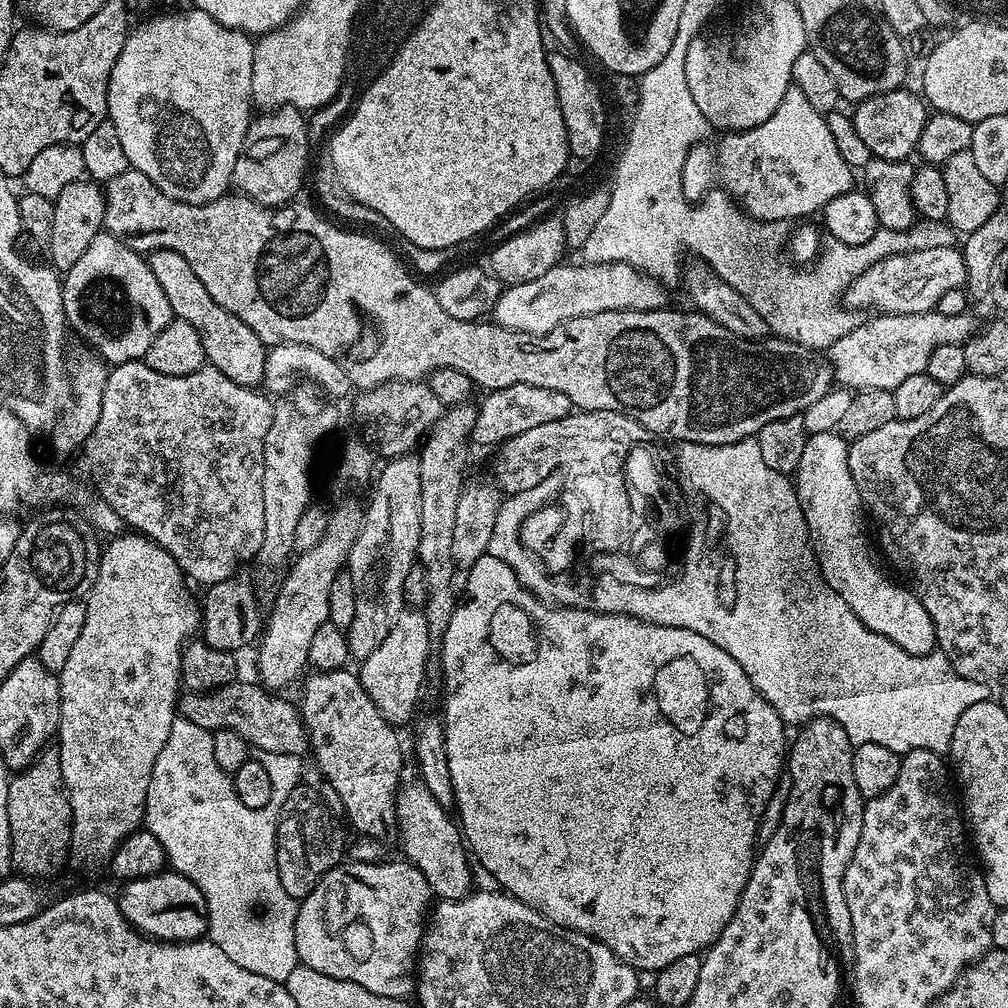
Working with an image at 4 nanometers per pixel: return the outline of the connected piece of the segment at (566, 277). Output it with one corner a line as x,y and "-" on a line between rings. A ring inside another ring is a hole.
561,262
534,282
522,282
505,287
496,300
495,323
511,332
545,336
554,326
579,316
599,312
652,312
669,303
665,285
654,276
629,264
572,265

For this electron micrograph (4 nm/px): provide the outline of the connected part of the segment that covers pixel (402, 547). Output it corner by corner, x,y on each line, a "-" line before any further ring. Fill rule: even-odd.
388,468
384,473
375,477
371,485
372,497
364,508
364,521
362,530
354,542
354,546
348,555
346,565
347,575
354,582
354,620
346,630
348,637
348,654
353,661
363,662
374,650
382,644
382,638
390,634
390,626
398,618
398,614
404,611
404,587
406,586
406,574
417,563
416,551
418,550
418,534
422,526
422,498
420,497
419,471
408,468

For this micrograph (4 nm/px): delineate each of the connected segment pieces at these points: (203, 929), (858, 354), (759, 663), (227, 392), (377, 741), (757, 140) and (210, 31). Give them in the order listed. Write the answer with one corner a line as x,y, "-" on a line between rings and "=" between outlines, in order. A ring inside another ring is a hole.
165,870
155,876
127,881
123,888
124,893
119,893
118,903
122,914
137,932
154,940
173,942
198,940
207,933
208,903
202,890
198,890
198,886
190,882
190,878
=
935,310
918,314
873,315
873,320
857,323
850,334
842,334
838,342
827,349
826,359
832,365
837,385
849,390
861,388
886,388
893,390
906,378
928,371
930,354
938,346
963,345
978,327
972,314
942,314
=
745,438
729,444
684,444
683,450
682,458
678,462
678,468
680,468
678,480
704,480
704,484
700,484
700,488
704,488
700,496
708,500
708,512
712,512
712,520
708,520
708,540
712,540
712,536
728,536
728,560
692,560
696,568
688,564
688,572
684,574
683,579
680,579
676,592
644,594
641,597
629,597
625,600
605,599
600,604
600,612
633,616
639,620
645,620
648,624
658,626
694,630
694,634
702,634
702,638
710,638
714,646
726,650
726,654
730,654
730,658
734,658
734,662
738,662
738,666
746,670
750,682
754,682
754,686
764,695
766,702
774,706
776,713
784,719
785,725
803,726
818,716
829,716
831,720
844,727
853,746
866,742
878,742
878,746
886,746
886,750
894,750
901,754
923,748
931,752
947,753
952,747
954,726
958,726
958,718
966,710
970,710
974,702
989,699
989,685
982,680
962,678
954,670
952,663
946,659
944,653
939,650
933,650
927,656
915,656
896,645
890,638
868,629
855,616
854,611
850,610
850,606
843,601
843,598
828,588
820,568
816,565
816,555
812,553
812,546
808,543
808,527
800,509
793,481
785,473
770,470
770,466
766,466
766,461
762,458
762,450
758,450
756,439
=
131,360
125,364
115,365
106,378
106,390
102,390
102,414
98,414
98,426
84,443
82,457
88,463
88,472
92,475
92,484
96,487
96,496
105,500
118,514
118,518
129,529
135,530
139,535
148,537
158,546
162,546
180,564
181,572
187,577
208,587
225,581
230,576
241,571
240,564
250,561
257,555
262,544
263,530
265,529
265,511
262,506
262,480
263,480
263,446
266,442
267,431
270,430
273,416
273,401
263,391
256,388
247,388
238,382
230,382
222,370
205,366
194,370
194,374
185,376
171,376
158,374
158,370
150,370
143,360
=
337,670
334,672
313,671
312,677
304,684
304,697
298,700
300,716
304,719
304,728
308,731
311,755
316,755
316,764
322,775
328,779
336,791
348,814
347,823
357,829
357,833
375,836
377,840
387,841
388,831
396,828
396,793
402,787
400,771
404,768
404,752
400,749
397,729
374,706
360,684
355,671
=
794,86
786,90
782,102
778,102
778,110
774,110
774,114
766,118
766,122
745,132
729,132
721,137
720,145
716,148
716,156
708,142
693,144
692,149
688,151
682,176
682,190
687,200
703,200
713,187
712,179
717,172
720,175
719,187
749,216
756,220
793,222
792,220
798,219
799,216
812,216
815,212
817,215
828,205
830,198
838,198
838,194
853,191
854,169
846,166
842,154
838,154
838,145
830,135
825,113
814,110
814,106
810,106
809,100
802,95
802,90
=
189,7
188,12
172,12
169,16
156,16
145,24
140,24
129,31
126,42
122,46
122,54
118,54
118,62
114,62
112,73
108,79
108,115
112,121
114,130
118,130
118,139
122,141
122,150
126,150
126,158
129,165
137,168
162,194
174,198
178,202
190,202
191,204
205,204
217,200
225,195
232,184
234,174
234,162
238,162
238,154
244,145
246,130
254,119
254,105
252,103
252,87
250,86
250,74
254,66
254,40
247,32
239,32
237,28
222,26
210,14
206,14
200,8

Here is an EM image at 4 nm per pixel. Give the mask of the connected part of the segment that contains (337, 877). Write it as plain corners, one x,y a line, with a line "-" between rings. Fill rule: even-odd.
388,858
378,864
341,862
320,879
307,898
299,901
294,928
296,959
303,967
318,970
318,974
366,986
374,994
399,1000
411,997
418,953
433,904
434,893
422,870
403,858

